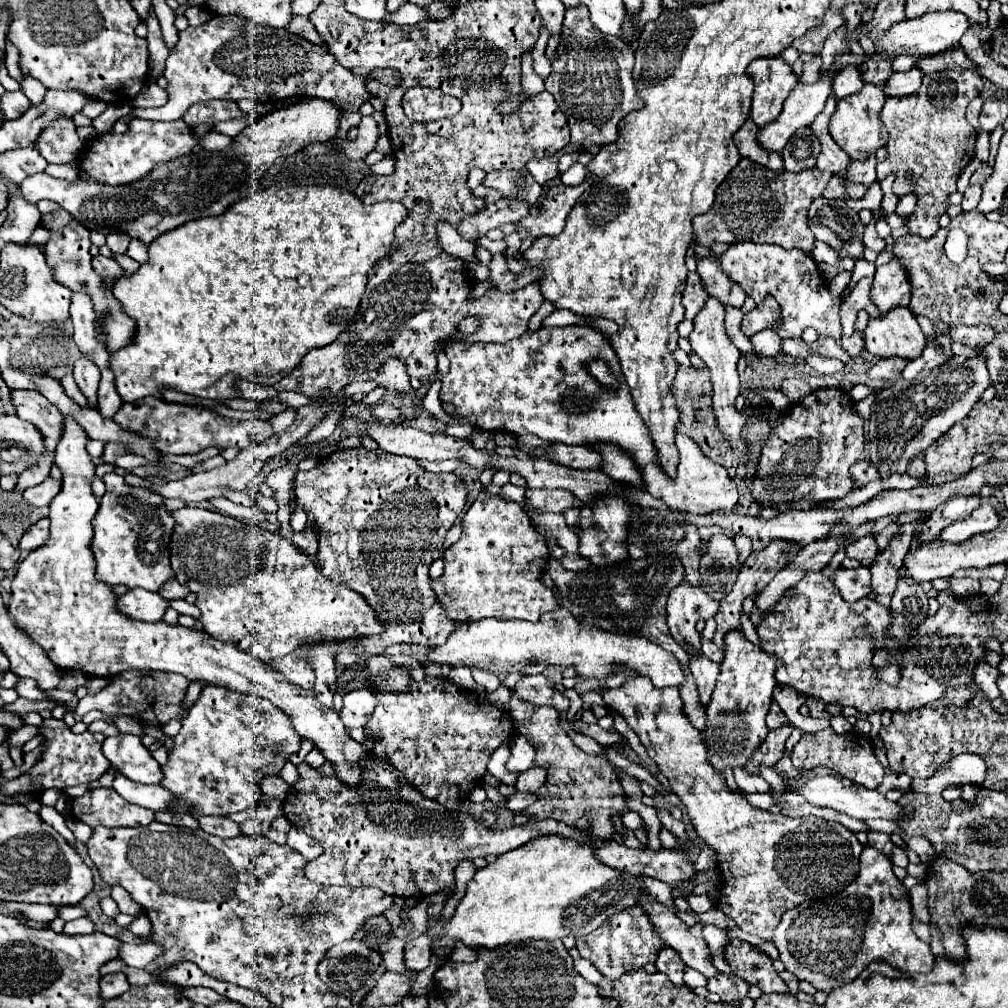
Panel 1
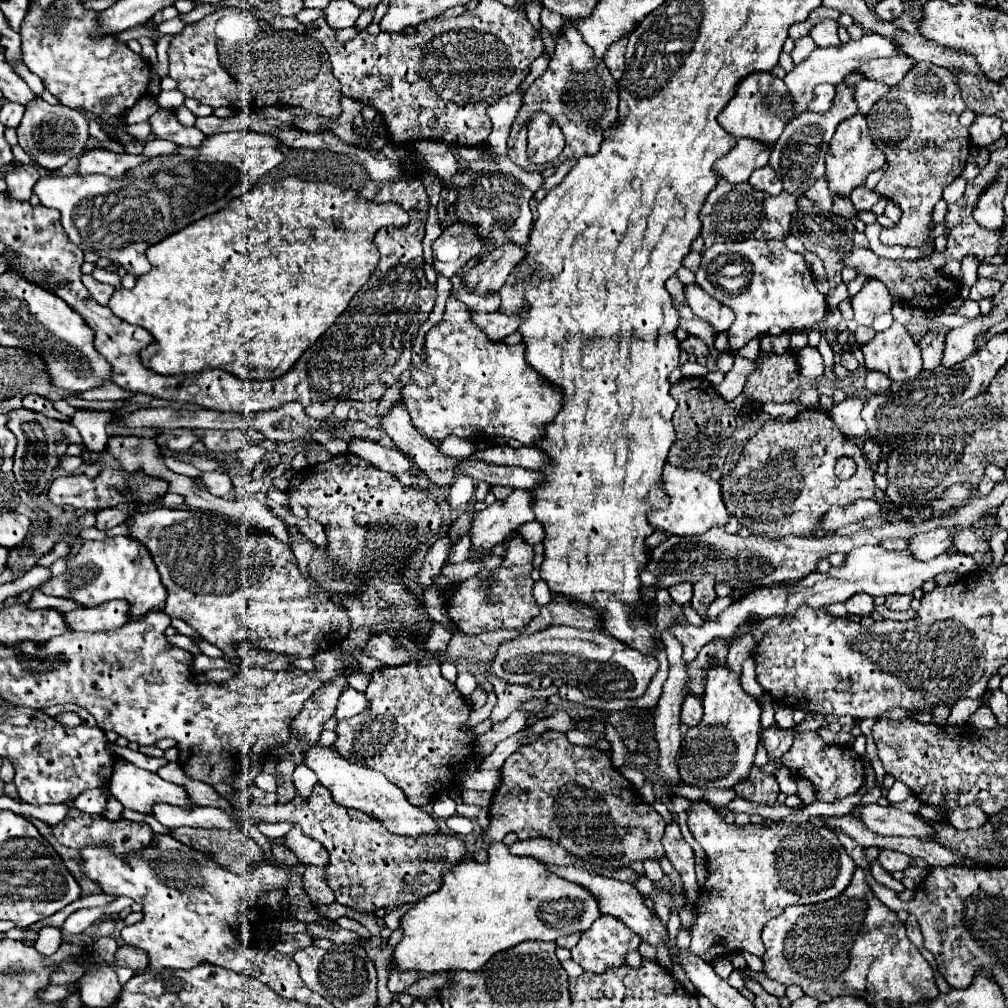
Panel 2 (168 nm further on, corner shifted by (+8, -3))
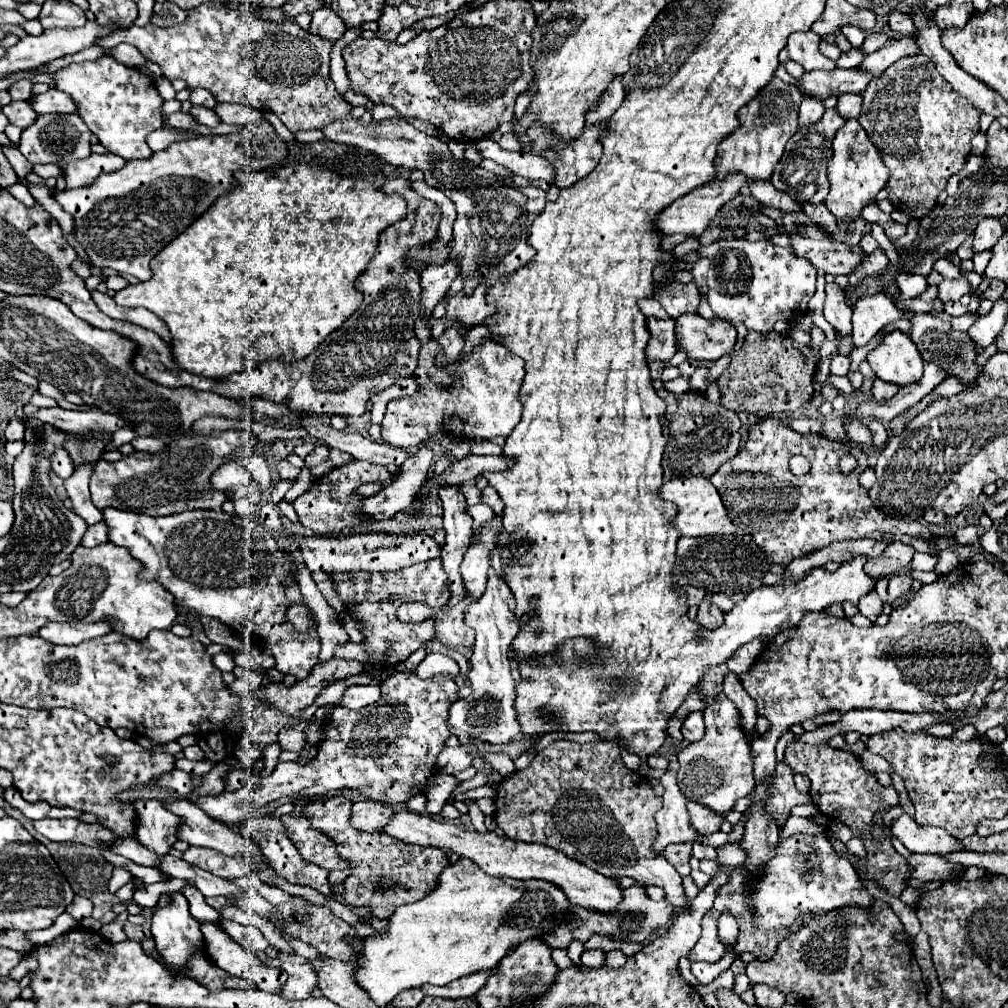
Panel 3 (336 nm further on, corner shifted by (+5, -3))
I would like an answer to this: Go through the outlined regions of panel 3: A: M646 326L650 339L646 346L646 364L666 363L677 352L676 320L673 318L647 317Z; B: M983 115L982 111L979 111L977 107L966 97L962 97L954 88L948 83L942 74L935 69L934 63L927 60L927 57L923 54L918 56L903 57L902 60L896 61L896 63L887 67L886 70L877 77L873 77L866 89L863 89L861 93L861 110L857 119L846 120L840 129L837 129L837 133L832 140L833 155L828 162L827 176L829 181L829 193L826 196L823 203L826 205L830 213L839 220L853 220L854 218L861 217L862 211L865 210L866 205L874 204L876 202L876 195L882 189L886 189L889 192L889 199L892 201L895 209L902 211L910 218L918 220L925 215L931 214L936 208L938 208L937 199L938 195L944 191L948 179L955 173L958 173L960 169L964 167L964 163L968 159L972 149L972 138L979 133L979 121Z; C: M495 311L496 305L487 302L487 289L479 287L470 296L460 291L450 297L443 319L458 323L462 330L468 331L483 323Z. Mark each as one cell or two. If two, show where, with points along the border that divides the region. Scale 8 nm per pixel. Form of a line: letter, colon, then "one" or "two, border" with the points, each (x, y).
A: one
B: two, border (857, 119), (857, 122), (875, 146), (883, 164), (889, 171), (889, 178), (885, 187)
C: one

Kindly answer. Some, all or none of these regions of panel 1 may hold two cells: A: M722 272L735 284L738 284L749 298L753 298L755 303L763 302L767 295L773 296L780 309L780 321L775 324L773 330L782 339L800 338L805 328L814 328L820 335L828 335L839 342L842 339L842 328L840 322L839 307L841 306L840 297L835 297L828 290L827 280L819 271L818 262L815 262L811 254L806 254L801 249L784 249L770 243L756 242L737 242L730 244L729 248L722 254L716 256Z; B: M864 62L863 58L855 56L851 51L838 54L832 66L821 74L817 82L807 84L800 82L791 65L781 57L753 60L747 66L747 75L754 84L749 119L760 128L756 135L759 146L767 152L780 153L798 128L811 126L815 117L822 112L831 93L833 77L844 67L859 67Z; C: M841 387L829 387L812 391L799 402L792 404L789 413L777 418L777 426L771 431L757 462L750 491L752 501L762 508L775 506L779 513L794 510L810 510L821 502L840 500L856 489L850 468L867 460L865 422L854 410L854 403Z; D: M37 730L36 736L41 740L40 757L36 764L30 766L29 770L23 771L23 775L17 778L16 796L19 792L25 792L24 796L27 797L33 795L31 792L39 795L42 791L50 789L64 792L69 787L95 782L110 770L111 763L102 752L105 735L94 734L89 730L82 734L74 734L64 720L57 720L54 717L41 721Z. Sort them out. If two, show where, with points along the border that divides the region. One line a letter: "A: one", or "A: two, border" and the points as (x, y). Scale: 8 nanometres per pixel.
A: one
B: two, border (799, 80), (783, 102), (778, 116), (760, 128)
C: one
D: one

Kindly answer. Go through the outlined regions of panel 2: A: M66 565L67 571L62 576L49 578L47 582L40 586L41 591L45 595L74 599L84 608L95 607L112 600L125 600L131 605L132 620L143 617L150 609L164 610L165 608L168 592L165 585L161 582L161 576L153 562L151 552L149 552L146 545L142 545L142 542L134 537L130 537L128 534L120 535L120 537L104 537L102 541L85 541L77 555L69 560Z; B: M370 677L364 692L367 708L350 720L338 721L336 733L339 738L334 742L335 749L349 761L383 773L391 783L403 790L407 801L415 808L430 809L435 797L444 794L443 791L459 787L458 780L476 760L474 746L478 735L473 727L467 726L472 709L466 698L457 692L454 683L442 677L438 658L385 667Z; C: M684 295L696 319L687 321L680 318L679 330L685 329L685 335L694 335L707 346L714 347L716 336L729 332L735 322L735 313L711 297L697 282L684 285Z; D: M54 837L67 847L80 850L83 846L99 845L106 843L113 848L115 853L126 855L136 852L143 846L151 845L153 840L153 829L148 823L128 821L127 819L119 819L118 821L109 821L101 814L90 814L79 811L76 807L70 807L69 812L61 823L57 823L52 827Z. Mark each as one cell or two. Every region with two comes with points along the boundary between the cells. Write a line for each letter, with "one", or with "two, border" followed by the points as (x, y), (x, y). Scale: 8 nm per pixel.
A: one
B: one
C: two, border (696, 317), (698, 316), (705, 320), (716, 335)
D: one

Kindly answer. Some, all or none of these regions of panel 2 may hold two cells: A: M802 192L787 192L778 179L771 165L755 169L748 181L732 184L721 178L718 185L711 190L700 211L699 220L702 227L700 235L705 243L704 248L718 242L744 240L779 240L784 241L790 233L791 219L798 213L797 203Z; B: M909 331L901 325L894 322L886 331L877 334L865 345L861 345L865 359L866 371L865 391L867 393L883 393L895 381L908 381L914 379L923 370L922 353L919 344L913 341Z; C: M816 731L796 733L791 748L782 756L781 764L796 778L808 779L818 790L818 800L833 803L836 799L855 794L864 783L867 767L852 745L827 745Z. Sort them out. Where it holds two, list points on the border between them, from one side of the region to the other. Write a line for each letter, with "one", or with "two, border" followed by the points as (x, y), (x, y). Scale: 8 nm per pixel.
A: two, border (748, 181), (756, 188), (770, 194), (777, 194), (783, 190)
B: two, border (868, 370), (884, 372), (892, 381)
C: one

